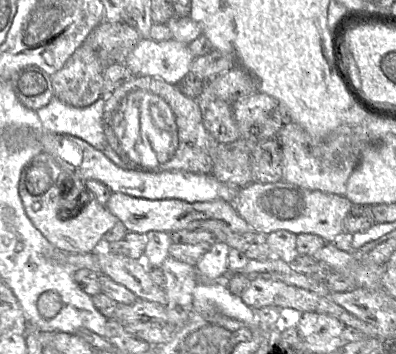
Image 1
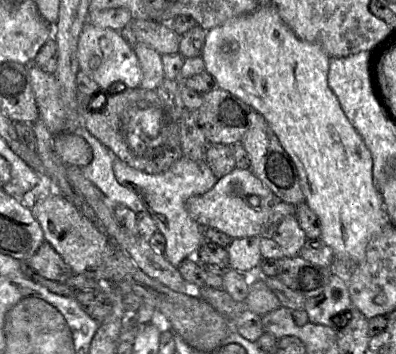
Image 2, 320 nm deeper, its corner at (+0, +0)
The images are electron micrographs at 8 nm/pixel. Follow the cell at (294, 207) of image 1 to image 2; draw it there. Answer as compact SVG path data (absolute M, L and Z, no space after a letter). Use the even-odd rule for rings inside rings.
M235 168L219 178L209 191L189 197L185 202L185 208L203 228L214 228L235 239L265 235L269 230L273 207L279 201L282 200L269 190L250 169Z

